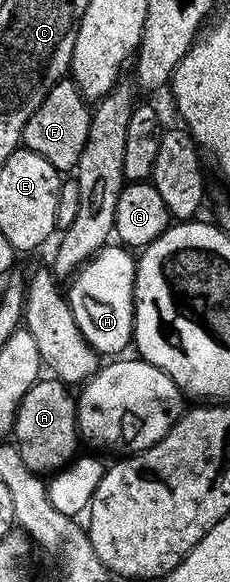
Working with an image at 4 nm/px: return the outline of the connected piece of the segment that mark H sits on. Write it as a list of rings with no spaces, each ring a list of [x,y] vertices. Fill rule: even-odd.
[[[107,244],[94,254],[67,286],[69,307],[79,332],[92,350],[101,356],[117,356],[130,349],[133,341],[133,289],[137,258],[120,244]],[[121,350],[121,351],[120,351]],[[109,354],[109,355],[105,355]]]

